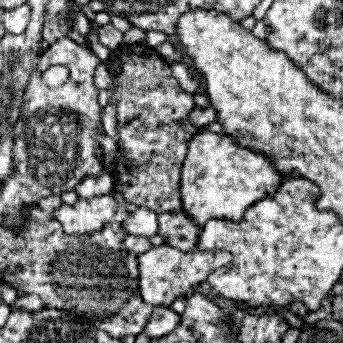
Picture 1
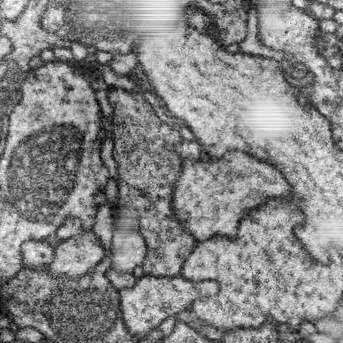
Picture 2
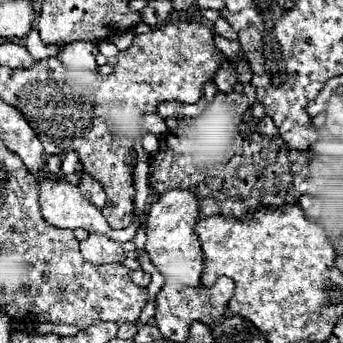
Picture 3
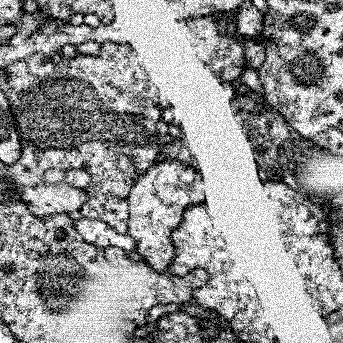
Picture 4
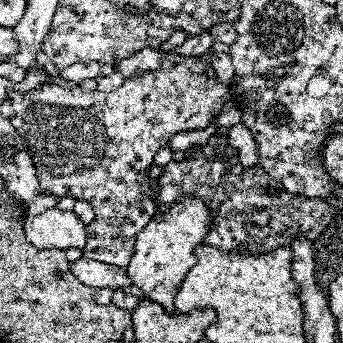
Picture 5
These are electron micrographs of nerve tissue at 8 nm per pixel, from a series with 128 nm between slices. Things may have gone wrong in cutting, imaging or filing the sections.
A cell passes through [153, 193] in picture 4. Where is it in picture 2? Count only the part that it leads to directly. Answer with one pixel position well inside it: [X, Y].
[210, 195]

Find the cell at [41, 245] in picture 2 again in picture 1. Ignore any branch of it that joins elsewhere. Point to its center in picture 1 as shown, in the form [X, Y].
[50, 204]

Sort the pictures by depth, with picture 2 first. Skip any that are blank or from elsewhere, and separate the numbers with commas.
2, 1, 4, 5, 3

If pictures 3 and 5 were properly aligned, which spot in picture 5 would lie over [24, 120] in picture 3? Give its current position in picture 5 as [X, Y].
[18, 137]

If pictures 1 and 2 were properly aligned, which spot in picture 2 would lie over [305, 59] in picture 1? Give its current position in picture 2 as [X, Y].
[286, 86]

